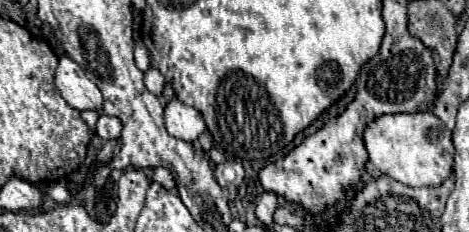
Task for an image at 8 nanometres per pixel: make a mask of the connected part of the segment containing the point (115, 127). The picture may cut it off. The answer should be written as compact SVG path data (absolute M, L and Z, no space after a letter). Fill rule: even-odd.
M101 115L97 121L97 135L103 139L119 139L121 135L121 121L111 115Z

